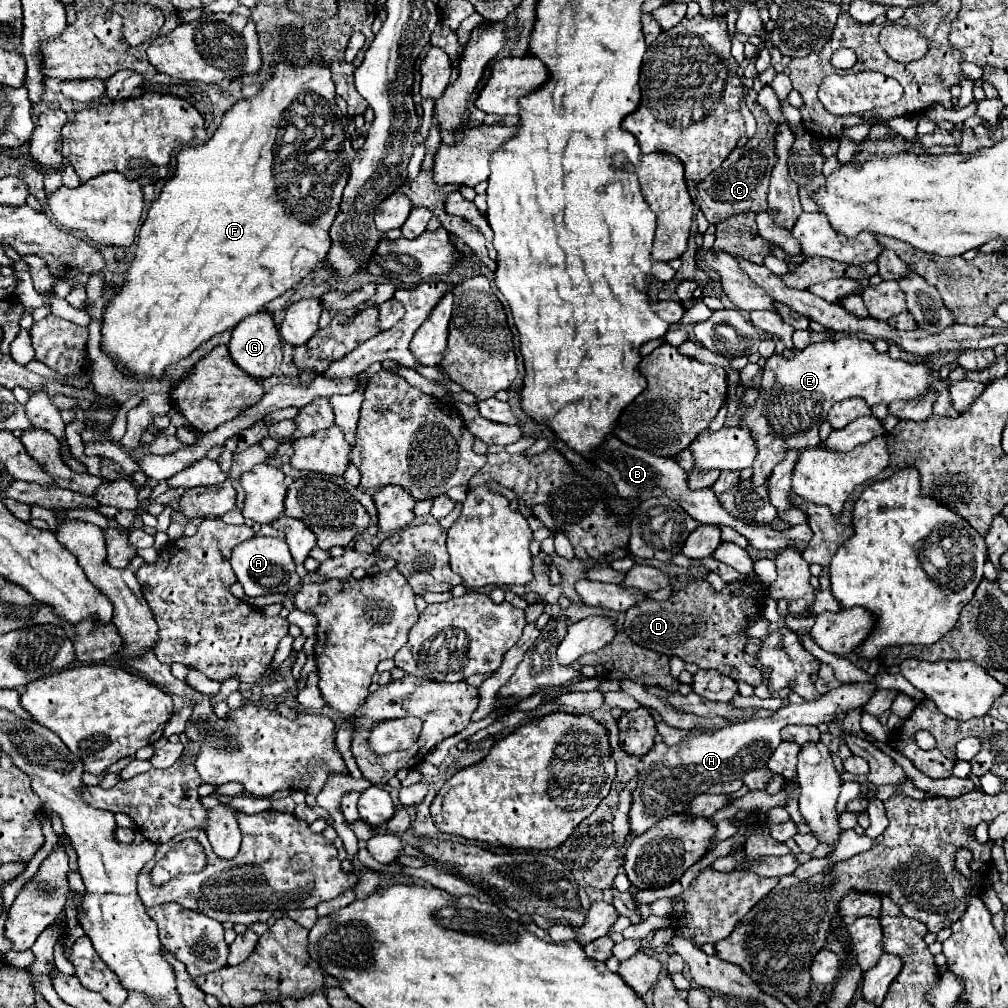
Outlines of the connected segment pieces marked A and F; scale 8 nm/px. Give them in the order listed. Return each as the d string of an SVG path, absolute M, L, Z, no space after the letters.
M253 536L251 540L239 544L233 548L231 554L231 566L239 580L239 584L245 588L247 596L265 596L265 594L277 594L277 592L291 592L301 586L301 578L295 572L293 558L289 554L289 548L285 540L279 538L265 538L265 536Z
M277 56L273 62L273 74L267 82L263 82L261 90L253 98L243 98L237 104L233 104L225 116L221 126L215 130L213 138L203 146L183 148L177 154L177 168L173 178L167 180L157 200L153 200L147 218L141 226L139 238L137 238L137 250L131 260L131 266L127 268L125 282L115 288L115 296L107 302L105 314L103 314L103 328L101 328L101 350L109 354L111 362L117 370L127 370L129 378L137 382L149 382L149 380L163 380L165 370L179 362L181 358L187 358L199 344L207 342L209 338L233 330L245 316L255 314L261 310L267 302L273 298L285 294L289 288L293 288L297 282L301 282L309 272L323 266L325 256L331 248L331 236L329 228L339 212L339 202L343 196L343 188L349 178L349 166L355 158L355 152L351 148L351 136L347 128L347 118L343 118L335 98L335 84L331 80L329 68L319 60L319 56L311 58L309 64L297 66L293 62L287 62L283 56Z

